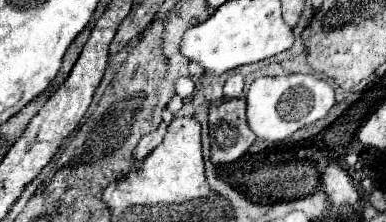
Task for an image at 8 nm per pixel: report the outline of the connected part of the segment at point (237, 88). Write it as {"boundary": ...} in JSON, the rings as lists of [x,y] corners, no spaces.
{"boundary":[[[231,74],[231,76],[229,76],[229,80],[225,82],[223,98],[225,98],[225,100],[241,98],[241,96],[243,96],[243,82],[245,82],[245,78],[243,78],[241,74]]]}

